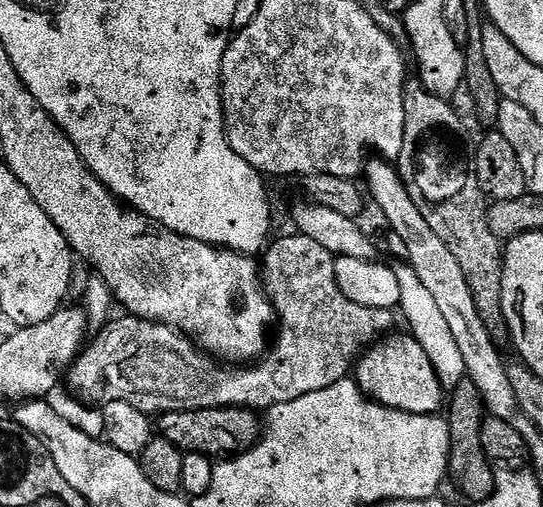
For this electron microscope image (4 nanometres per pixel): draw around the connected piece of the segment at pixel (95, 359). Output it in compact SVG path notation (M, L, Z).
M290 233L286 239L275 239L268 244L263 255L263 282L279 326L271 346L262 358L248 365L226 365L202 351L184 331L178 331L166 323L136 317L114 318L98 330L102 331L94 337L93 344L91 339L73 360L67 372L68 390L90 405L127 401L135 405L135 409L153 417L167 411L220 407L268 409L280 403L295 401L295 397L305 397L307 393L317 393L319 389L327 389L327 385L335 385L340 379L346 378L354 370L362 352L394 330L394 312L355 305L351 297L343 297L343 289L339 289L335 281L335 256L327 253L323 245L311 241L311 237Z

